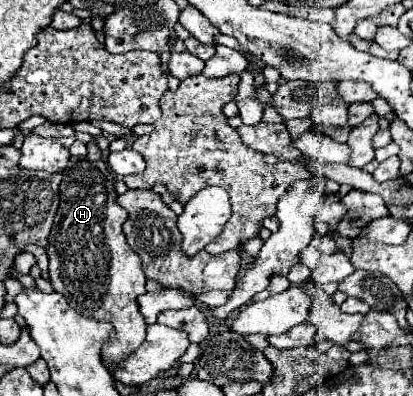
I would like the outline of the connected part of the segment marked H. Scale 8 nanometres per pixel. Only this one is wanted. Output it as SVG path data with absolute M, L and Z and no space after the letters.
M95 140L87 144L89 154L85 158L71 158L71 166L65 168L63 180L61 180L61 204L49 234L47 254L49 254L49 276L55 292L61 292L69 304L87 318L105 320L111 322L115 333L109 342L103 344L102 357L107 365L111 365L110 371L115 369L113 364L124 360L132 352L135 352L147 334L145 318L141 316L137 308L137 296L145 294L145 274L141 270L139 256L129 248L125 234L123 234L123 222L127 220L125 208L117 204L117 192L113 188L115 174L107 166L103 152L97 148Z

